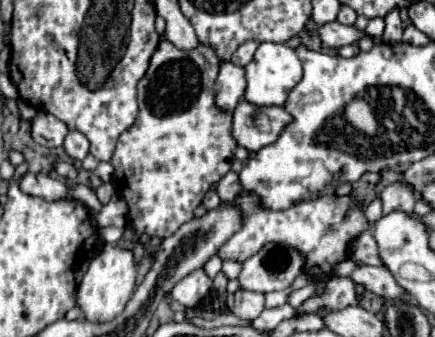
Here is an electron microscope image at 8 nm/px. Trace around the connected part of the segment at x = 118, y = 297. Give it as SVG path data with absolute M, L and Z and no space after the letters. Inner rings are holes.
M104 243L102 251L90 261L82 283L78 285L78 305L88 321L110 321L124 309L128 297L132 295L136 281L136 263L130 249L122 249L114 243Z

